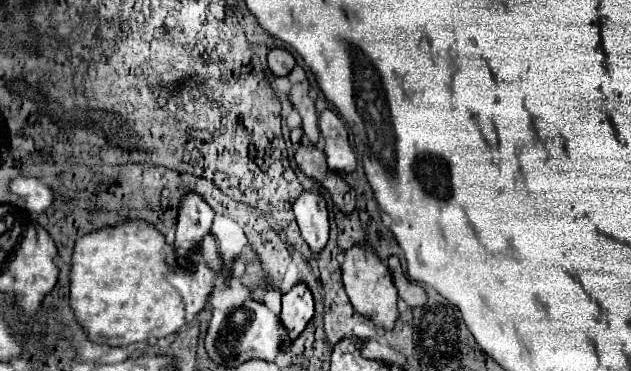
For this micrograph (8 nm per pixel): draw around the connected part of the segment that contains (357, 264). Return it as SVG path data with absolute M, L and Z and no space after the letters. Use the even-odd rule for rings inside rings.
M354 245L344 253L344 263L342 263L342 281L344 289L352 301L352 307L362 313L364 317L372 319L376 325L382 325L386 329L392 329L396 319L398 319L398 291L392 281L392 275L388 267L382 263L382 259L374 253L372 247L364 245Z

